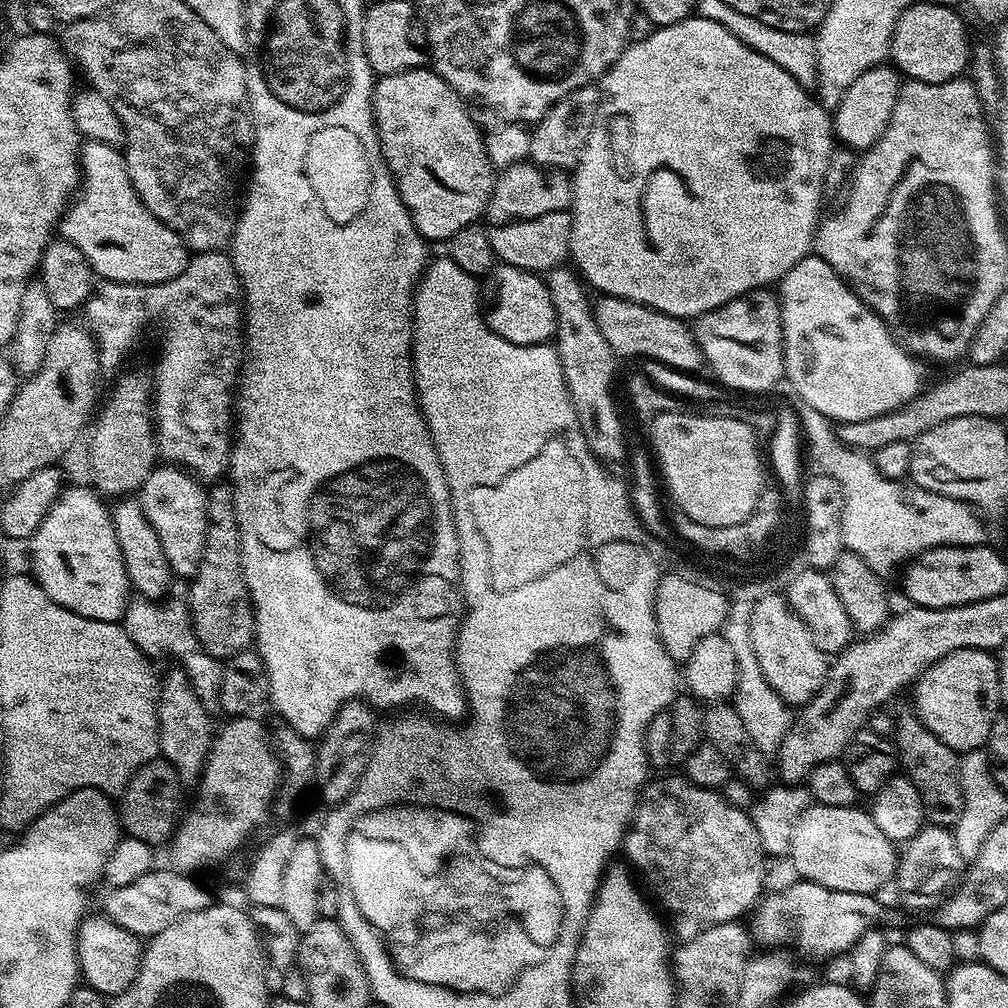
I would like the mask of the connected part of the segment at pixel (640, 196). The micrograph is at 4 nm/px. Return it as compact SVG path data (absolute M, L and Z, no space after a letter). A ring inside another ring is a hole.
M693 14L687 20L679 20L676 24L666 24L657 27L650 38L637 40L629 43L624 49L624 53L618 57L615 64L608 69L602 80L602 103L600 105L600 116L596 119L594 130L590 130L590 138L582 150L580 160L576 163L574 169L574 179L572 180L572 247L570 249L570 260L578 269L579 275L583 277L589 285L597 288L597 293L606 296L620 296L630 302L645 304L647 308L652 308L656 312L665 312L671 316L681 318L699 318L704 316L710 310L722 306L739 296L747 296L749 292L767 289L775 285L782 277L793 268L803 256L809 255L814 248L814 237L816 234L816 225L822 216L822 205L820 195L822 194L822 182L826 174L828 160L832 156L834 147L834 129L830 119L830 112L820 104L815 95L810 94L809 89L798 86L794 78L782 66L774 66L770 58L762 58L750 46L746 46L730 30L726 30L718 22L710 22L698 14Z

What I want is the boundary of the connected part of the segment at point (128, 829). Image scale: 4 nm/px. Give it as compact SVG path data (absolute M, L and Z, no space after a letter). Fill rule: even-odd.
M157 758L132 775L127 788L118 800L118 819L120 827L127 835L138 838L138 842L146 842L153 846L167 845L178 827L180 808L180 775L174 770L169 760Z

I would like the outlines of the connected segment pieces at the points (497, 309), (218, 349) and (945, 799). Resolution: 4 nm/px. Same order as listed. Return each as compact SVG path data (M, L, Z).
M497 263L496 267L488 271L488 275L483 277L481 288L478 288L478 299L480 301L480 312L484 315L486 326L494 330L506 342L514 342L522 346L531 344L547 344L556 335L556 311L554 302L550 302L550 290L548 289L543 275L527 272L518 266Z
M227 251L193 255L178 278L157 284L123 284L113 280L101 283L89 296L82 315L96 342L96 353L100 355L100 366L104 370L118 367L124 355L139 342L140 335L151 324L160 324L164 341L156 360L150 401L159 455L163 459L165 456L169 465L183 466L201 481L219 481L223 477L220 475L229 471L232 459L234 393L240 379L240 365L244 363L242 293L231 255Z
M915 714L896 720L894 743L903 775L914 782L922 798L925 821L943 828L952 828L960 819L963 808L962 783L959 777L961 753L946 746L946 742L933 734Z

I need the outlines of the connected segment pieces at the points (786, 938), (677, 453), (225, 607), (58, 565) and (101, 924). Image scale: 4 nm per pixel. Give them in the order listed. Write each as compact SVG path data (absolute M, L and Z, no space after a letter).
M803 878L795 882L797 884L788 884L777 892L769 891L757 903L750 916L750 935L757 945L765 944L768 950L793 948L800 956L824 960L827 956L851 953L858 938L881 923L884 908L876 901L875 895L830 890Z
M683 410L659 413L650 421L650 427L652 427L652 446L650 444L650 448L654 453L655 459L660 459L660 466L658 462L658 468L664 471L664 480L668 483L669 494L672 495L673 501L671 503L675 507L684 511L694 522L704 523L706 526L712 527L734 526L736 523L742 523L748 516L751 516L761 492L766 488L764 468L760 465L760 448L756 445L758 435L751 426L747 425L746 422L740 421L738 418L712 418L710 416L696 415L691 410Z
M216 482L208 488L206 502L206 550L202 554L202 562L198 566L196 575L191 577L192 589L186 592L188 611L192 617L192 630L198 642L217 658L227 658L236 652L245 651L253 643L256 631L256 611L252 609L252 599L246 586L244 567L242 566L242 538L240 537L240 523L236 513L236 494L228 482Z
M65 487L54 507L49 510L48 517L31 536L30 547L31 575L42 586L42 590L46 590L48 597L58 602L58 606L79 616L90 616L102 622L115 624L123 621L124 610L130 603L128 575L122 562L122 550L118 550L118 540L114 538L109 505L91 487Z
M103 914L85 915L76 932L76 957L80 963L80 976L83 983L105 998L115 998L126 991L134 982L140 969L142 955L141 937L130 934Z

